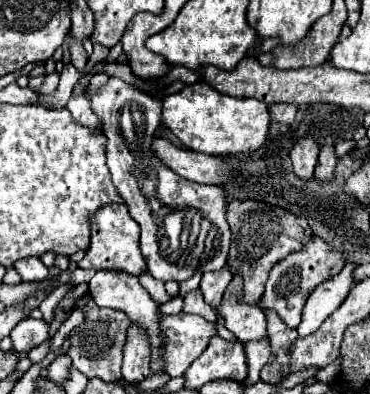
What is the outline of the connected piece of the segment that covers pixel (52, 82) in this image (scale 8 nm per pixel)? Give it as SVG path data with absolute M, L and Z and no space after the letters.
M58 71L46 75L44 77L44 83L38 87L38 95L50 95L50 93L54 93L56 87L58 87L58 77L60 77Z

